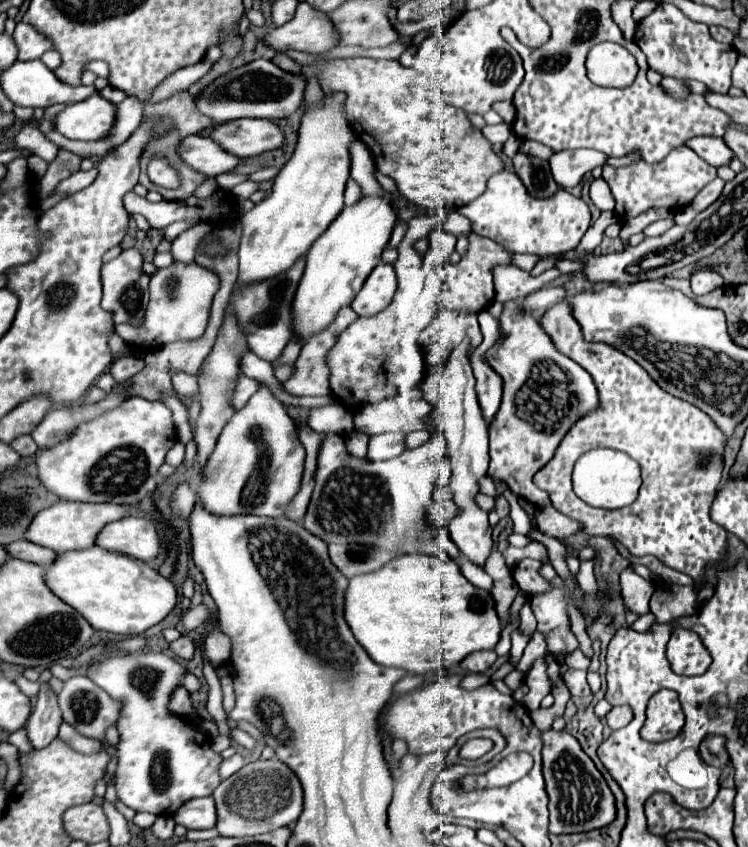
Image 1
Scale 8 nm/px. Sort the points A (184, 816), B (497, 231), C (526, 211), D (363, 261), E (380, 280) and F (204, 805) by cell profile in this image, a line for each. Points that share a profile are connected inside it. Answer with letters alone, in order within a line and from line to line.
A F
B C
D
E

